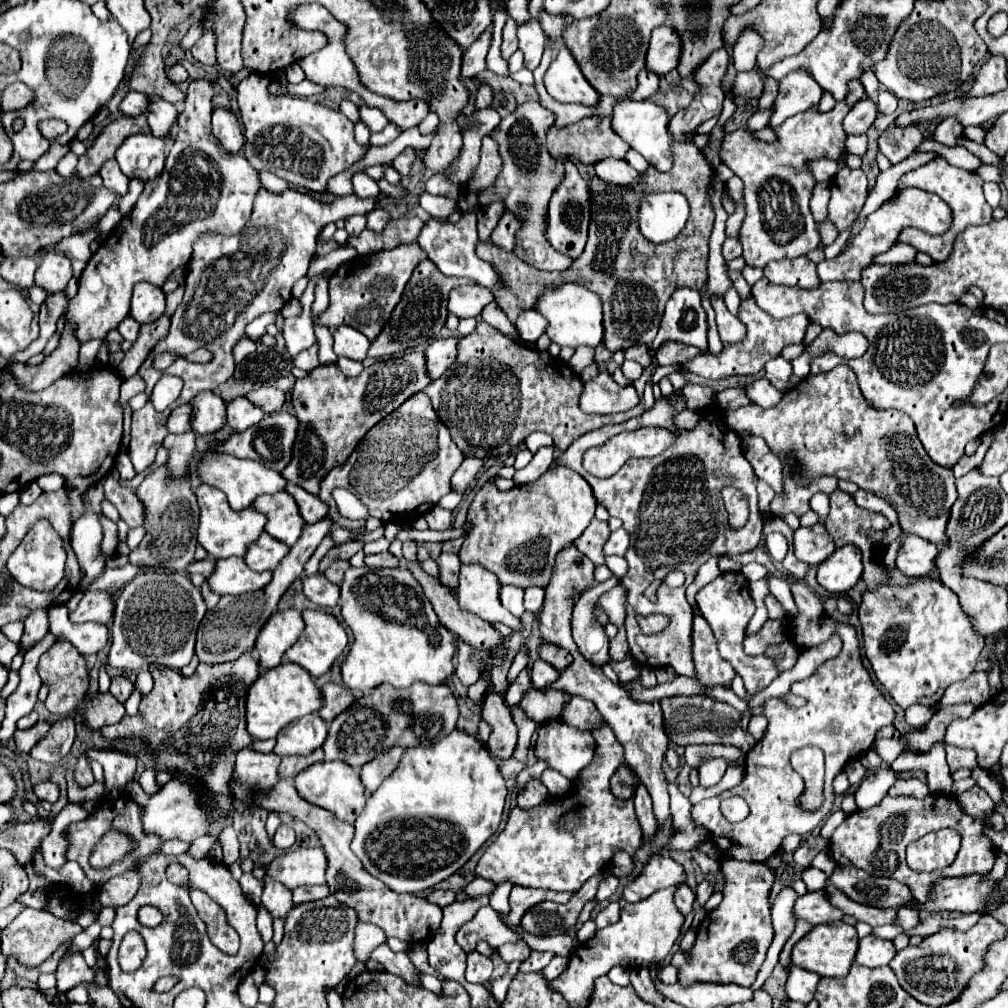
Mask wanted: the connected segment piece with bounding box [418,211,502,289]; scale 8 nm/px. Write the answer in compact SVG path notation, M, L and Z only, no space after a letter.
M464 211L458 223L446 223L440 219L430 219L424 229L422 235L418 237L418 243L426 249L428 259L436 263L436 267L452 277L468 277L472 281L476 281L482 287L488 289L502 289L502 277L498 275L498 271L494 269L494 265L482 261L476 253L474 253L474 241L478 237L476 231L476 215L474 211Z

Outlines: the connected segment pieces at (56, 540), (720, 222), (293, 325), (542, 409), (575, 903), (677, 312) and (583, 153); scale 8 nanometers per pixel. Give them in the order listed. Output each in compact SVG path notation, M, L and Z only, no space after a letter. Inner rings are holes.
M40 521L36 523L30 533L26 535L26 539L16 547L16 551L10 555L8 559L8 571L12 573L12 577L28 587L28 589L36 589L36 591L50 591L54 589L62 577L64 577L64 561L66 561L66 553L62 547L62 539L58 537L58 533L50 527L50 523Z
M714 179L714 211L716 211L716 221L714 221L714 229L712 229L712 237L710 237L710 259L708 259L708 269L710 269L710 279L706 283L706 293L708 293L708 301L712 297L724 297L724 291L728 291L732 287L732 279L728 277L728 267L726 261L722 257L722 243L726 239L724 227L726 227L726 211L722 207L720 195L722 195L724 183L720 179Z
M325 270L322 273L312 277L302 295L302 307L304 307L304 313L300 317L294 317L294 319L286 319L284 321L284 341L286 341L286 349L292 357L296 357L300 351L312 347L316 343L316 337L314 337L314 329L312 329L312 323L310 323L310 303L314 301L314 289L317 280L323 276L330 279L334 272L332 270Z
M478 323L476 325L476 329L474 329L474 333L472 335L468 335L468 337L462 337L460 341L458 341L458 355L456 355L456 361L454 361L454 365L440 377L440 379L436 379L436 381L432 381L432 383L428 383L426 385L426 389L424 389L424 393L430 397L430 401L432 401L432 407L434 407L434 411L436 411L436 415L440 417L440 421L448 427L448 431L450 431L450 435L452 435L452 441L458 445L458 449L466 455L466 457L478 457L478 459L486 459L486 457L500 457L500 455L506 455L506 453L510 453L512 449L516 449L516 447L520 447L522 443L524 443L524 439L530 435L530 433L534 433L534 431L546 431L552 439L554 439L554 445L560 449L560 451L566 451L566 447L570 447L570 443L574 441L574 439L578 439L580 435L584 435L584 433L588 433L588 431L594 431L594 429L600 429L600 427L604 427L604 425L614 425L614 423L622 423L622 421L626 421L626 419L632 419L632 417L638 417L638 415L642 415L644 413L644 407L642 405L638 405L638 407L634 407L634 409L630 409L630 411L626 411L626 413L622 413L622 415L590 415L590 413L584 413L582 409L580 409L580 395L582 395L582 381L580 381L580 375L578 373L574 373L562 359L554 359L548 351L534 351L534 349L526 349L526 347L520 347L520 345L516 345L514 341L510 341L508 337L504 337L498 329L494 329L494 327L490 327L488 323Z
M600 871L600 875L590 877L582 889L574 895L572 901L566 905L562 903L552 903L552 901L542 901L536 907L528 909L520 921L520 927L526 933L532 935L564 935L568 929L572 929L578 923L578 915L588 899L592 899L598 891L600 881L604 881L608 871Z
M678 289L666 303L664 317L660 321L660 331L652 343L652 351L657 352L666 341L680 341L694 345L700 351L708 349L708 323L706 311L700 301L700 293L694 289ZM692 325L692 329L686 329Z
M586 117L570 127L562 127L562 129L552 127L548 131L548 151L556 159L566 155L566 157L578 159L588 165L588 163L596 163L598 159L606 159L606 157L624 159L628 149L630 147L618 135L614 135L614 131L610 129L610 117Z

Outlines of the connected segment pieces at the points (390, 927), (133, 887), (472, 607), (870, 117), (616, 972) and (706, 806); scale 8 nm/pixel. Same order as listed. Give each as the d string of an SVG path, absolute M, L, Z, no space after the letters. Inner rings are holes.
M280 779L278 787L274 787L274 791L268 791L268 795L262 795L262 791L254 793L256 805L264 807L264 809L276 809L278 813L290 813L294 819L304 821L322 841L326 859L328 859L328 869L326 869L326 883L330 887L330 893L344 905L352 907L358 913L358 919L368 919L372 925L380 927L384 931L386 937L398 937L402 941L414 943L414 941L426 941L434 935L434 931L440 927L440 919L442 919L442 909L434 903L430 903L424 897L416 897L416 895L400 895L394 893L392 889L388 889L382 881L378 881L376 877L372 877L370 873L366 873L366 869L362 867L362 863L358 861L358 857L352 853L350 843L354 837L354 825L348 821L338 819L334 813L306 803L298 791L294 789L294 779Z
M126 871L124 875L116 877L116 881L108 881L102 891L100 891L100 899L102 905L124 905L128 903L140 889L140 875L136 871Z
M462 565L460 569L460 587L458 603L462 609L488 619L490 623L503 623L510 628L522 627L518 618L510 615L498 599L500 583L496 575L482 569L480 565Z
M860 99L850 113L844 117L844 131L846 133L866 133L868 127L876 119L876 103L872 99Z
M614 966L610 969L607 976L617 985L626 986L630 984L630 969L628 967Z
M773 517L764 522L763 532L781 532L788 541L788 555L782 561L782 565L792 577L790 589L792 589L794 603L798 607L798 613L790 619L796 619L798 623L796 627L804 627L800 633L800 647L818 647L818 637L810 641L806 637L808 637L808 629L820 627L820 629L826 629L828 633L842 635L842 651L836 657L828 659L824 665L820 665L810 677L792 683L790 693L804 697L806 699L804 707L793 709L786 705L781 697L772 697L764 702L763 714L768 719L768 729L766 729L766 735L756 743L756 747L752 747L746 753L746 775L742 783L734 787L732 791L700 801L692 807L692 821L706 827L712 835L712 841L718 851L718 863L724 863L730 859L748 861L748 863L764 863L780 849L780 843L786 835L790 833L806 835L812 829L816 829L816 825L830 813L832 803L834 803L832 779L844 769L844 765L850 759L860 757L862 753L870 751L874 745L876 731L894 721L894 709L890 701L872 683L870 673L862 665L858 637L856 637L854 627L832 619L824 611L822 599L806 587L806 573L810 567L798 561L794 555L794 531L782 521L781 517ZM806 745L816 745L826 755L824 803L820 809L814 809L814 811L806 811L800 807L804 781L790 767L790 753ZM732 795L744 797L750 805L748 817L740 823L730 823L720 813L720 797L724 799Z

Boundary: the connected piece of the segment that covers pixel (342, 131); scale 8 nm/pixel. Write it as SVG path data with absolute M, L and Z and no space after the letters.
M252 73L238 85L238 105L244 123L244 157L254 171L270 171L294 187L326 191L330 177L358 163L368 147L356 143L354 123L340 111L300 97L274 97L268 91L270 79Z

